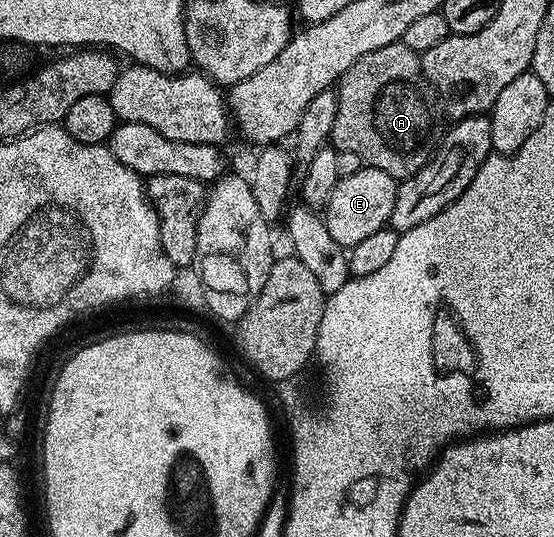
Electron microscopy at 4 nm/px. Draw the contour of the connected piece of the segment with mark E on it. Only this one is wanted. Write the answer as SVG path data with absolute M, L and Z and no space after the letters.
M367 165L350 176L340 177L338 185L334 185L334 193L330 193L330 201L322 208L326 228L340 247L347 249L358 245L358 241L370 237L370 233L378 233L378 229L389 226L397 186L397 180L392 179L390 173Z

